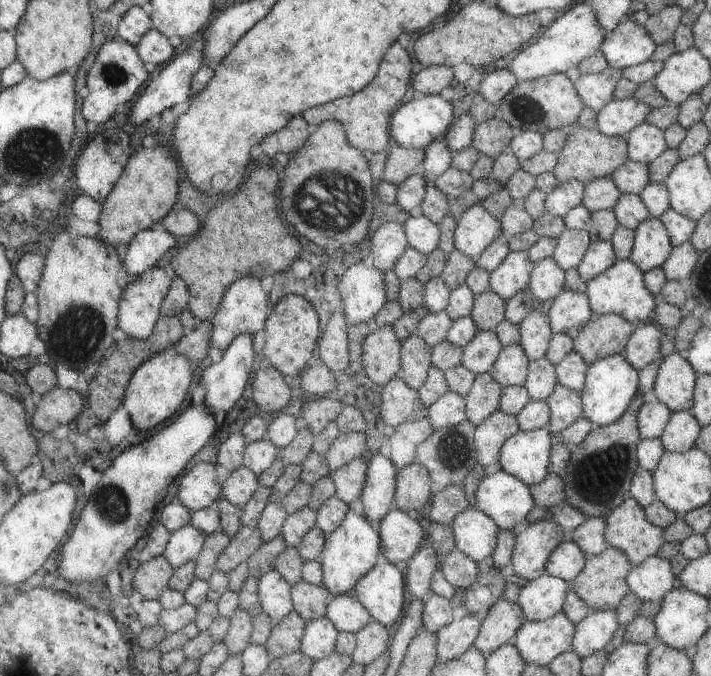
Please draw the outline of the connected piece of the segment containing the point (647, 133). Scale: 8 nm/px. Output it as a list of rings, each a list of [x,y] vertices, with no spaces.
[[[643,121],[624,134],[626,158],[641,164],[649,164],[666,148],[663,130]]]

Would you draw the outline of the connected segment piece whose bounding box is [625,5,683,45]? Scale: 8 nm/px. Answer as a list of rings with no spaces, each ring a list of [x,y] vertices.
[[[671,5],[652,15],[643,9],[629,13],[625,18],[644,28],[656,45],[663,44],[672,37],[673,31],[680,25],[682,12],[683,9],[680,6]]]

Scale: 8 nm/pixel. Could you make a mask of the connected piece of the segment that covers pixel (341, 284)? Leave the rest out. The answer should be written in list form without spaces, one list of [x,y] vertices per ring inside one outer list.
[[[360,261],[339,277],[336,288],[341,298],[340,312],[348,325],[367,322],[387,302],[383,275]]]

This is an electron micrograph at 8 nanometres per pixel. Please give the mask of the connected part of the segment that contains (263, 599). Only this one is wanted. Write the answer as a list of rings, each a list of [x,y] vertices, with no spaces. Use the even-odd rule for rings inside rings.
[[[275,570],[261,575],[256,582],[256,592],[262,612],[276,621],[288,615],[292,610],[290,590],[291,585]]]

